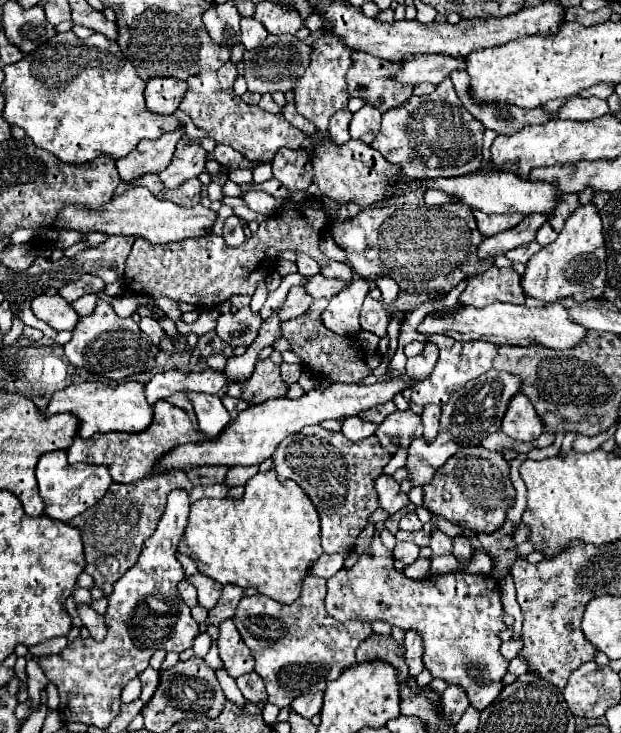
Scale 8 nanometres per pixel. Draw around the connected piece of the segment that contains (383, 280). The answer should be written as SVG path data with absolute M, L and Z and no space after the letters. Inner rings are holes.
M378 277L376 283L378 283L378 289L382 291L382 301L384 301L386 305L392 305L392 303L396 301L398 293L400 293L396 281L390 279L390 277Z

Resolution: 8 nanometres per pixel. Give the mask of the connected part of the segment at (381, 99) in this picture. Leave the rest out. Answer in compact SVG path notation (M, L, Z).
M352 51L352 69L346 73L350 97L362 97L366 103L378 107L382 113L400 107L412 95L412 85L390 81L396 63L378 59L370 53Z

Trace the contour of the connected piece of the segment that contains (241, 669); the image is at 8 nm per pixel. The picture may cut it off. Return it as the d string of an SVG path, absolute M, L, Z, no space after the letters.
M226 619L218 625L218 649L220 659L230 677L240 677L254 671L254 659L244 645L240 633L236 633L236 625L232 619Z

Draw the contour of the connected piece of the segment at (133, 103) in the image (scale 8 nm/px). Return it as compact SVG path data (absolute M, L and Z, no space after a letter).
M72 31L58 33L40 49L24 55L18 63L4 67L4 119L18 125L34 141L36 147L54 153L64 163L88 163L98 155L112 159L126 157L142 139L158 139L162 133L180 125L174 115L154 115L144 105L144 81L136 75L130 61L124 61L116 41L94 33L88 39L78 39Z

